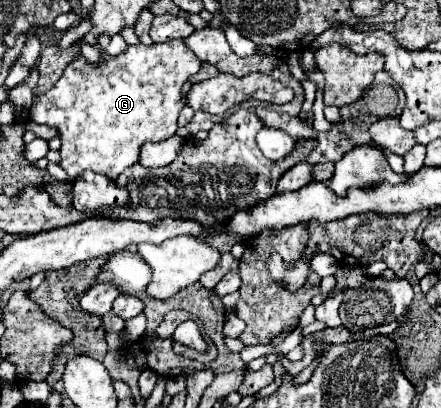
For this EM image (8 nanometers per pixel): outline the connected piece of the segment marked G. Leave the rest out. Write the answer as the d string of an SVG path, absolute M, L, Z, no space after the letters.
M170 40L164 44L152 44L152 46L128 46L126 54L120 56L108 56L102 54L104 62L100 66L90 66L84 56L78 56L62 74L62 78L54 84L54 88L46 94L40 94L34 98L30 108L30 120L38 124L46 124L50 128L60 130L62 138L62 162L60 166L66 170L66 174L76 180L80 172L92 170L96 174L104 174L112 180L120 176L126 168L138 162L140 146L144 142L160 142L176 134L176 120L180 110L184 108L182 100L182 84L194 76L202 62L196 58L194 52L190 52L184 46L184 40Z

